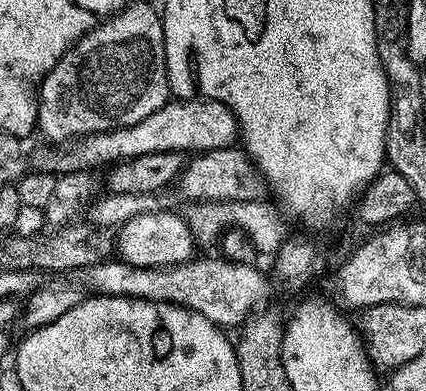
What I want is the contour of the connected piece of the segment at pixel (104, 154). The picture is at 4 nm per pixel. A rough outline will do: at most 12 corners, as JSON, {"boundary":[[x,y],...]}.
{"boundary":[[203,97],[85,138],[79,162],[231,148],[236,115]]}

